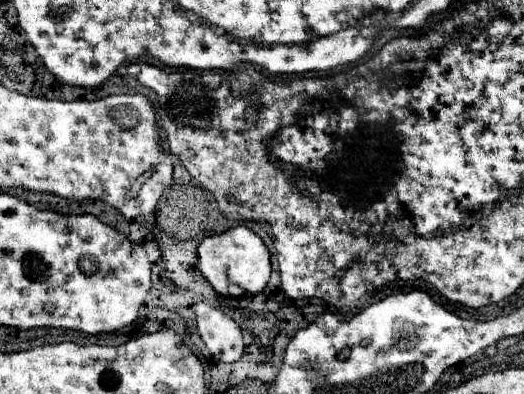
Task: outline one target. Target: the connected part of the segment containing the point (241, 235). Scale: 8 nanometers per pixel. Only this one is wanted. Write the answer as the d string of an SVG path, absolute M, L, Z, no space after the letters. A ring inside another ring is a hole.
M245 225L233 227L219 235L205 237L197 247L197 257L199 257L199 271L213 285L213 289L223 297L227 297L227 287L231 283L239 285L247 295L261 293L271 275L271 261L265 243Z

